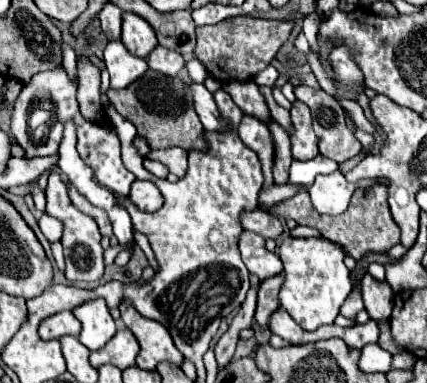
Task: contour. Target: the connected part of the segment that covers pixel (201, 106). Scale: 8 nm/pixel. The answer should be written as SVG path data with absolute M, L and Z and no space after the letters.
M192 83L192 95L194 95L194 105L196 105L196 113L204 125L206 131L226 131L230 125L220 117L220 111L216 107L216 101L212 97L212 93L198 83Z

